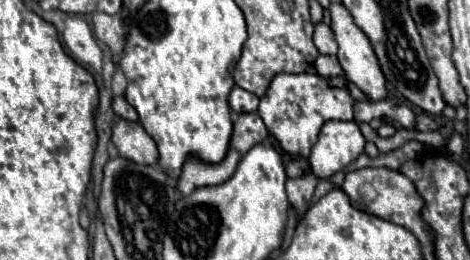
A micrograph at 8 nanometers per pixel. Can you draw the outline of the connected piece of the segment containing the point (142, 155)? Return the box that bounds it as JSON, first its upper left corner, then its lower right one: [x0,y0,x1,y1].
[111,119,157,165]

